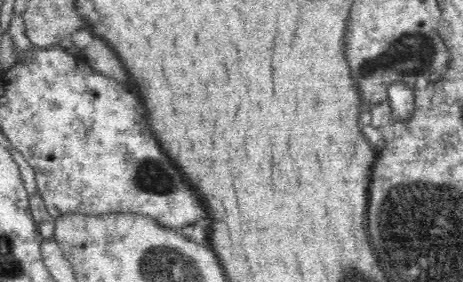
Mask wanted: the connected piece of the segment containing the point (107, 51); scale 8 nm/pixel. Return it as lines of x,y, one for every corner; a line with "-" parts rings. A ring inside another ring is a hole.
94,37
82,51
81,59
91,66
92,71
116,79
122,85
128,81
126,71
122,69
116,54
100,38

